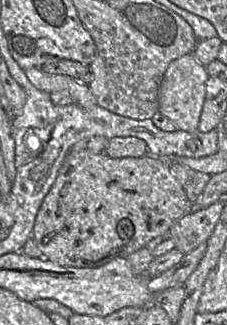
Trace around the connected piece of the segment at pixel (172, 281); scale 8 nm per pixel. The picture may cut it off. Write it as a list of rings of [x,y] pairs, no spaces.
[[[202,243],[193,251],[183,255],[182,259],[177,264],[164,273],[156,277],[149,277],[149,291],[155,295],[166,289],[184,285],[186,280],[200,263],[206,249],[207,243]]]

